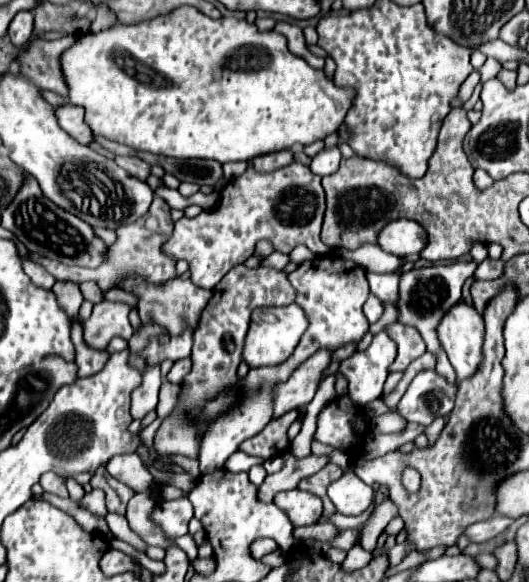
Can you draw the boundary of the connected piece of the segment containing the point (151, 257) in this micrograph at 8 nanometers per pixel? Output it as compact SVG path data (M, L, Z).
M155 197L153 203L151 203L149 213L143 219L139 219L139 223L133 223L133 225L117 229L117 241L109 247L107 259L103 261L103 265L99 269L67 267L63 263L55 263L51 259L43 259L41 255L35 255L35 253L31 253L31 259L41 263L57 281L73 281L73 283L97 281L103 291L113 289L115 283L121 277L127 277L129 273L137 273L137 275L141 275L143 279L147 279L151 283L157 283L157 281L163 283L163 281L175 277L175 263L171 263L171 259L167 259L161 253L161 245L171 237L171 231L173 231L173 221L169 217L169 205L163 199Z

